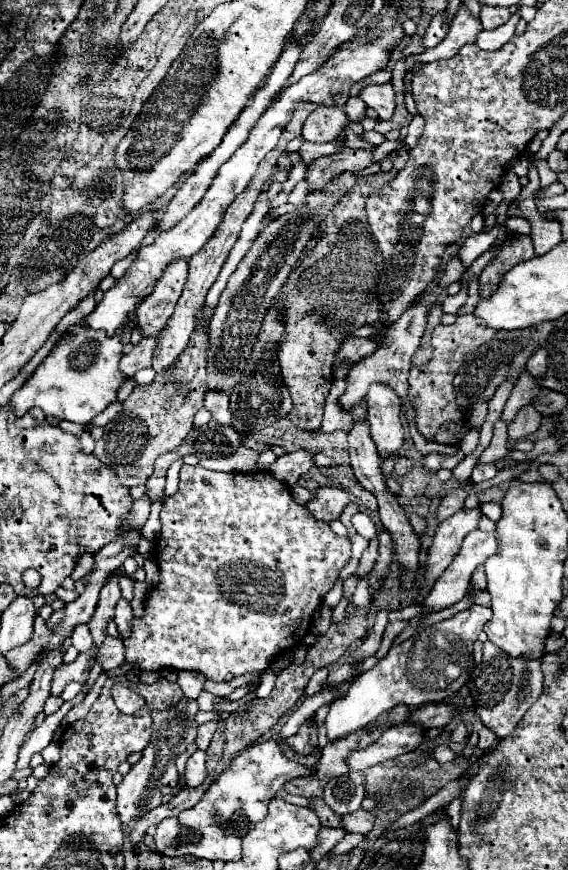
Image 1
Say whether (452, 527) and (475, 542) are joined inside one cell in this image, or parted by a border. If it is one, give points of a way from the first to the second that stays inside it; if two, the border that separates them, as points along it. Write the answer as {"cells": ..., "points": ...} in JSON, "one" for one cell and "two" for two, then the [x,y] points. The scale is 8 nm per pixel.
{"cells":"two","points":[[429,588],[434,586],[434,583],[448,568],[448,565],[452,563],[454,557],[458,555],[466,535],[479,529]]}

